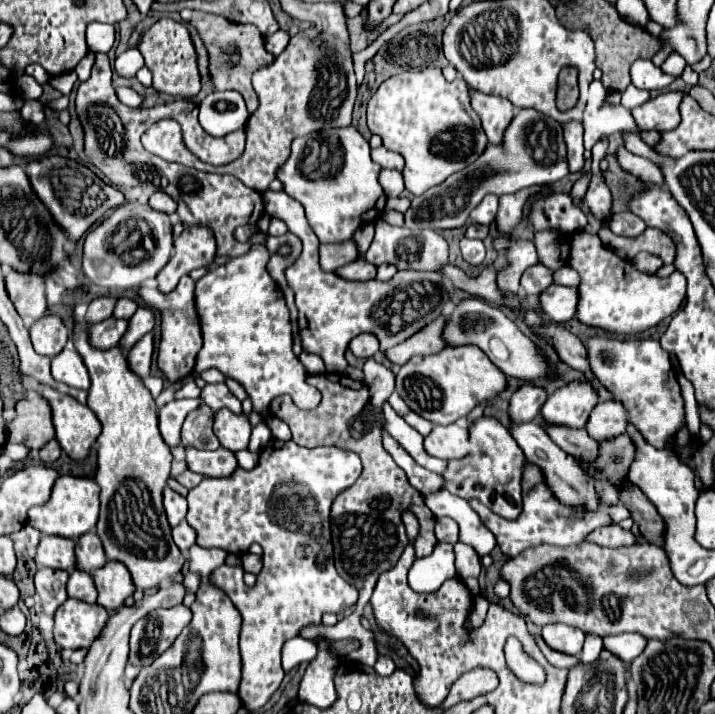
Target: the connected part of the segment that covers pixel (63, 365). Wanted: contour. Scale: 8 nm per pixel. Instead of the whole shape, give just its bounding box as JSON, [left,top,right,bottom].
[51,323,89,389]

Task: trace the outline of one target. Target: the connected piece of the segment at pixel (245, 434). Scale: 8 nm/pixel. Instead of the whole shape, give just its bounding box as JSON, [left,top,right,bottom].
[213,409,251,451]

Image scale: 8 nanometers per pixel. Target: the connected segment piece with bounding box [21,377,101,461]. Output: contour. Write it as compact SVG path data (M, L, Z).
M21 377L21 385L25 391L35 391L37 395L43 395L49 403L51 403L51 409L53 409L53 425L55 425L55 431L57 431L57 441L61 445L61 449L75 461L85 461L93 443L97 441L97 437L101 435L101 423L97 419L97 415L87 407L87 405L81 405L77 403L73 397L69 395L63 395L61 391L55 391L51 387L43 387L41 383L35 383L33 379L25 379Z

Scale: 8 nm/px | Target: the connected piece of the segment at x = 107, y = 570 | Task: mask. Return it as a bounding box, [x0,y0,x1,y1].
[93,561,135,609]

